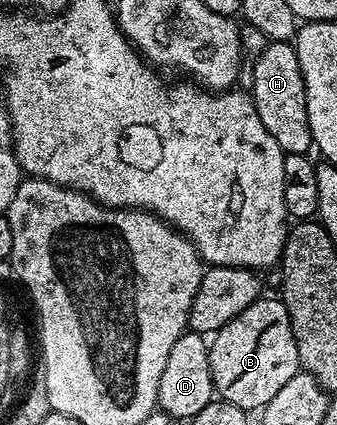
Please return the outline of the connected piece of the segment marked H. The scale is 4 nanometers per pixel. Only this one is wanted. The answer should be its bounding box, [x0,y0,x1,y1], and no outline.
[250,41,313,155]

